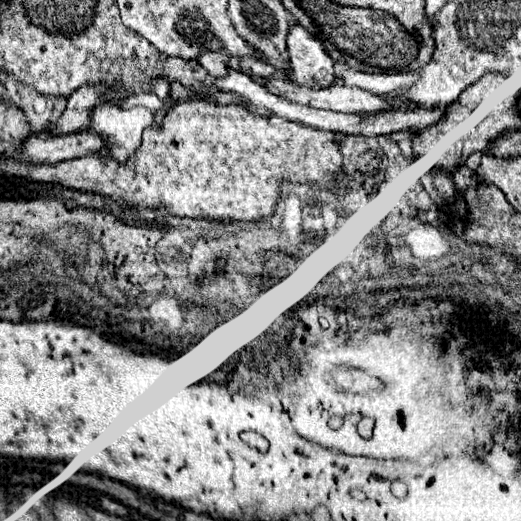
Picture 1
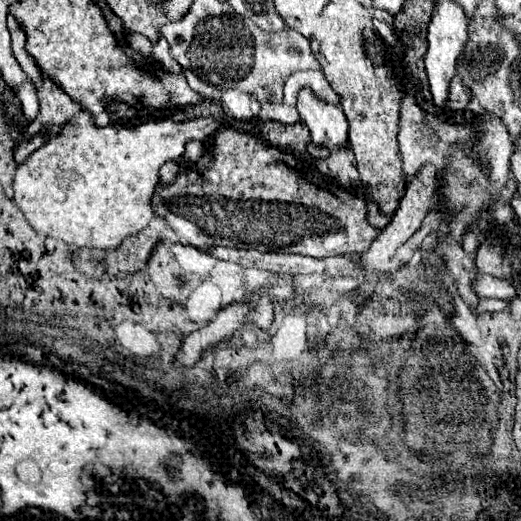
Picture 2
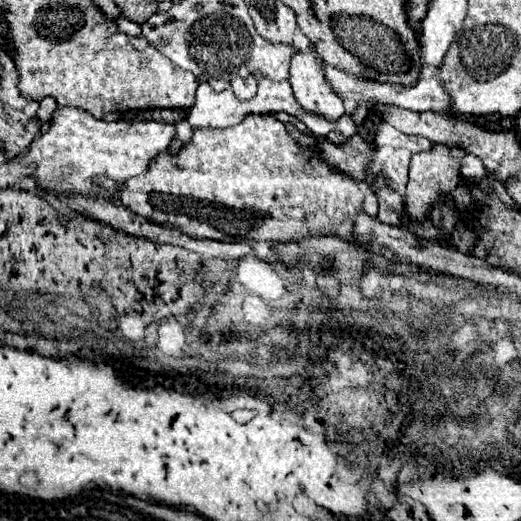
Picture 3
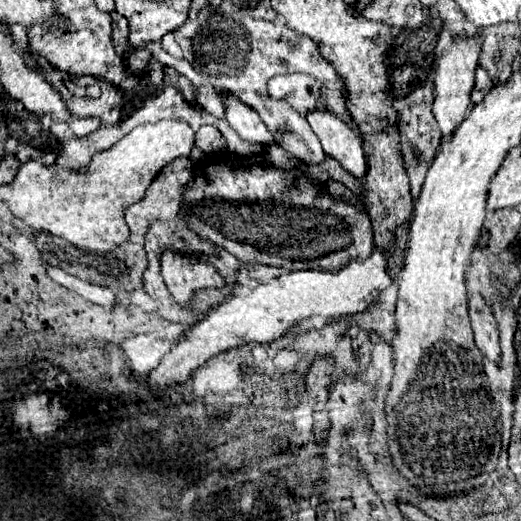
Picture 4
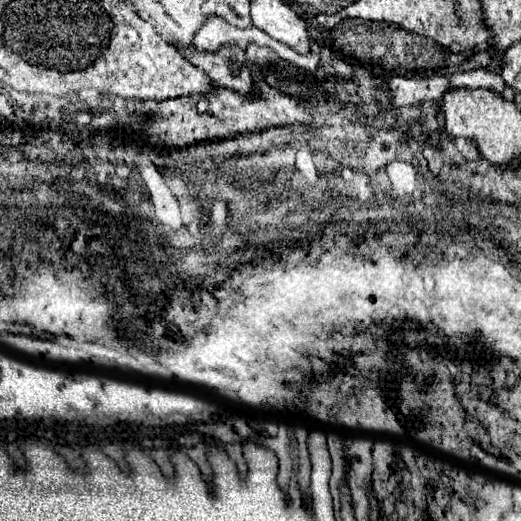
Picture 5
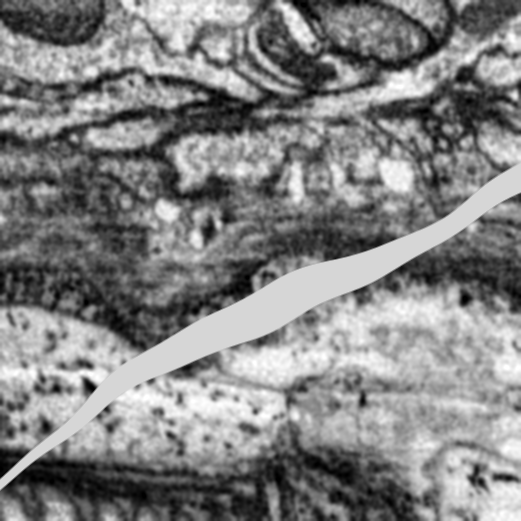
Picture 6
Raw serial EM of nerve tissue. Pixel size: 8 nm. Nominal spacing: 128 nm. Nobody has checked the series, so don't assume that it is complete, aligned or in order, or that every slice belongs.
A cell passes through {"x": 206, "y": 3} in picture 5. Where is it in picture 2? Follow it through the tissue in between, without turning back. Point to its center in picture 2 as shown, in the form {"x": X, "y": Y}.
{"x": 226, "y": 52}

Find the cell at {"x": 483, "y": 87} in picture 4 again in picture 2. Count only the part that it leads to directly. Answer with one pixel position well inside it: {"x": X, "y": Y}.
{"x": 458, "y": 96}

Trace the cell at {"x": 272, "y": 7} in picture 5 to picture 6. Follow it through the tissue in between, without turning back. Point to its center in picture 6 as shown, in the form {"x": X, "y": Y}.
{"x": 304, "y": 36}

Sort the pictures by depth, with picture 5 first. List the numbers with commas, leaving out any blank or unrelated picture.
5, 6, 1, 3, 2, 4

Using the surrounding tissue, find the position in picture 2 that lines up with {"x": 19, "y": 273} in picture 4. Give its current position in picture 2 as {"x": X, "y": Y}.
{"x": 16, "y": 270}

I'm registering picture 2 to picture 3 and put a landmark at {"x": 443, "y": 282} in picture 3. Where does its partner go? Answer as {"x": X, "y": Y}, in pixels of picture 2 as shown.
{"x": 439, "y": 277}

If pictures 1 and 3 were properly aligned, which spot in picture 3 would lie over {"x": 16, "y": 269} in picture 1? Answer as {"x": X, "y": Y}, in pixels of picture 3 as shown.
{"x": 23, "y": 275}

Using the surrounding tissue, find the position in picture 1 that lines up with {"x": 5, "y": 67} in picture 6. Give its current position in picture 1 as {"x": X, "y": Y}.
{"x": 17, "y": 69}

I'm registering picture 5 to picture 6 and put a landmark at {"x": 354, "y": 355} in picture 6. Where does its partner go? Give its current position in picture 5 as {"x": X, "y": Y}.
{"x": 338, "y": 357}

